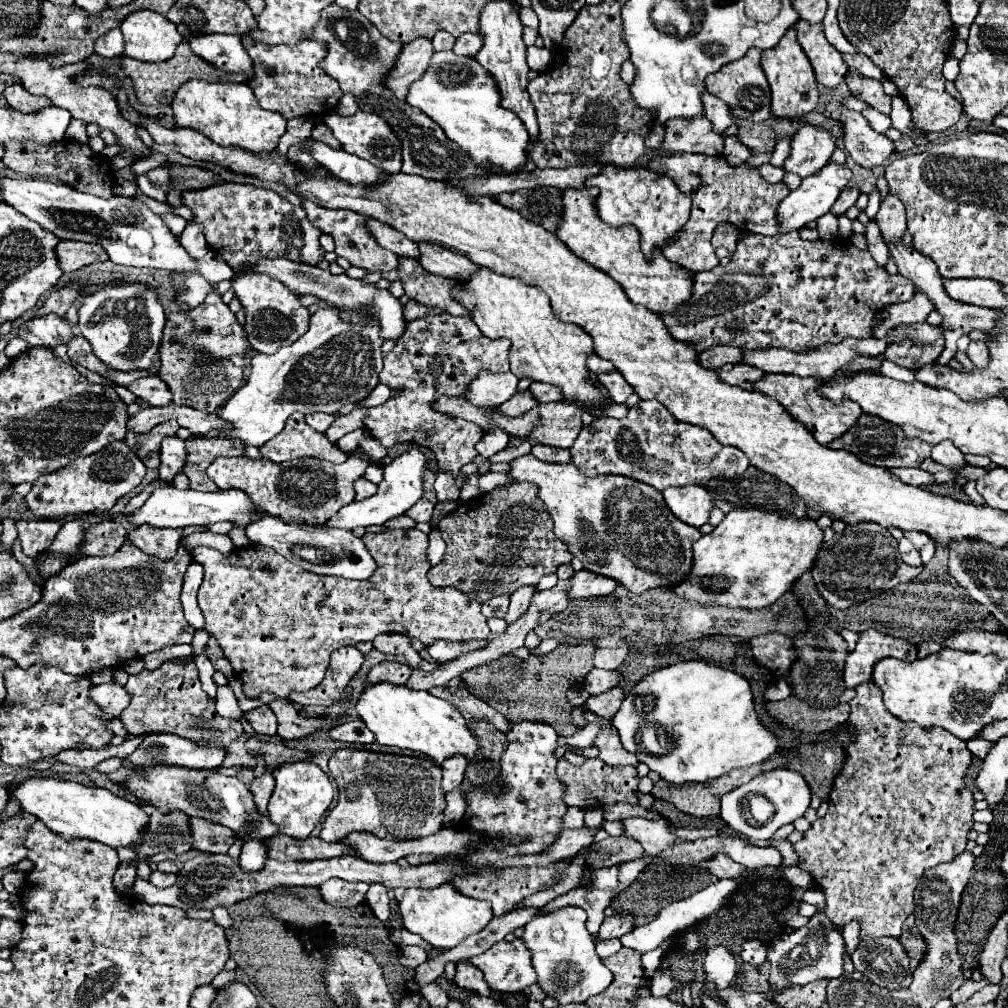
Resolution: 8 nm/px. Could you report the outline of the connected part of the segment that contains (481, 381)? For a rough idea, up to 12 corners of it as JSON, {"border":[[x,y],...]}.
{"border":[[480,372],[466,400],[500,406],[512,398],[518,378]]}

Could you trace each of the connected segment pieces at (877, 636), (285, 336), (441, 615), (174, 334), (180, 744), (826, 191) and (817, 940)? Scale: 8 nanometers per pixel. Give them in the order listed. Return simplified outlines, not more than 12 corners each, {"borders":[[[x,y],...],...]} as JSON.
{"borders":[[[864,630],[846,658],[844,684],[856,688],[872,680],[882,658],[916,660],[916,646]],[[234,276],[254,352],[306,332],[310,312],[280,280]],[[418,528],[364,534],[372,578],[268,546],[192,550],[246,698],[316,688],[378,634],[486,640]],[[170,314],[158,376],[172,402],[214,412],[242,386],[242,368],[192,352],[194,322]],[[150,734],[126,760],[132,766],[214,770],[226,748],[178,734]],[[828,162],[778,206],[780,232],[830,212],[852,172]],[[826,914],[768,946],[774,1002],[842,976],[844,938]]]}

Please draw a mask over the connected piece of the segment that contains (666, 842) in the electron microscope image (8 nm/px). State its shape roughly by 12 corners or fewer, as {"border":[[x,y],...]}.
{"border":[[624,818],[624,836],[642,844],[648,858],[676,840],[664,818]]}

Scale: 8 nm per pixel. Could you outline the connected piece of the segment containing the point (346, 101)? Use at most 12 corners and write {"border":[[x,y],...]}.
{"border":[[344,94],[336,112],[352,116],[358,104],[352,94]]}

